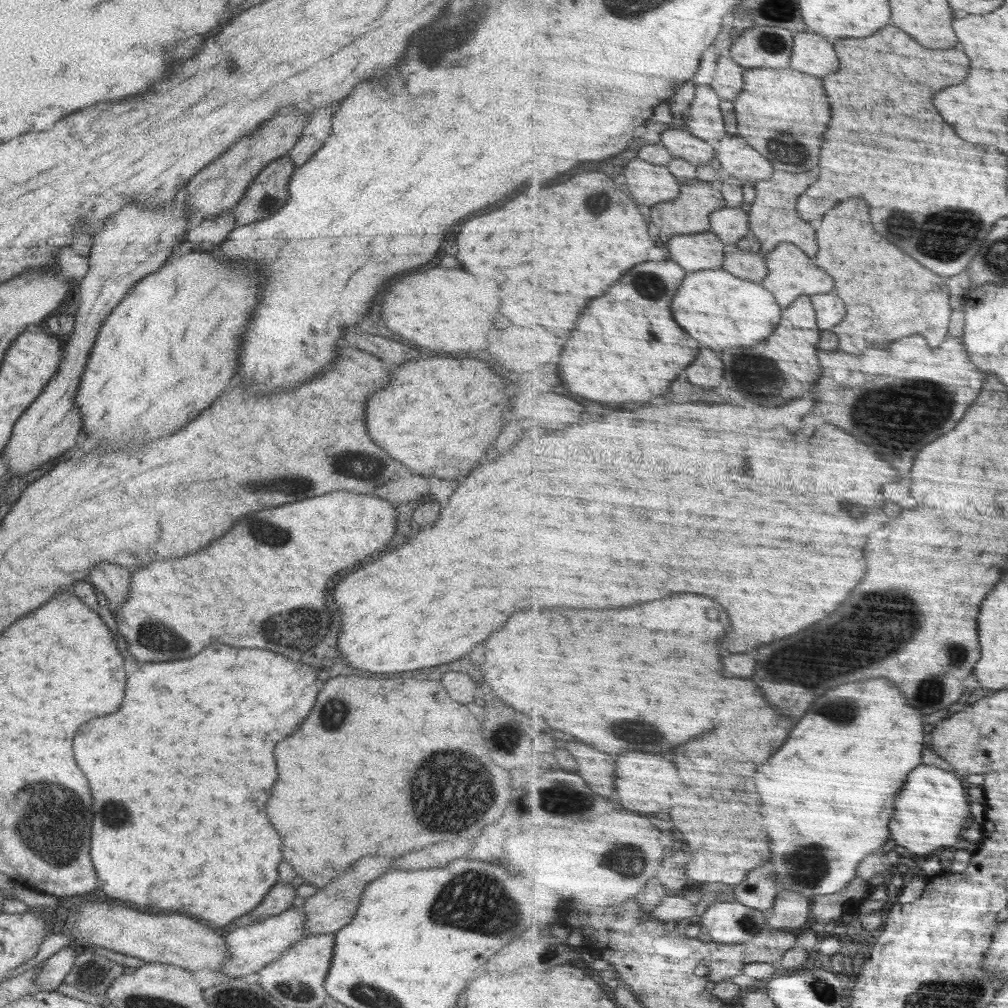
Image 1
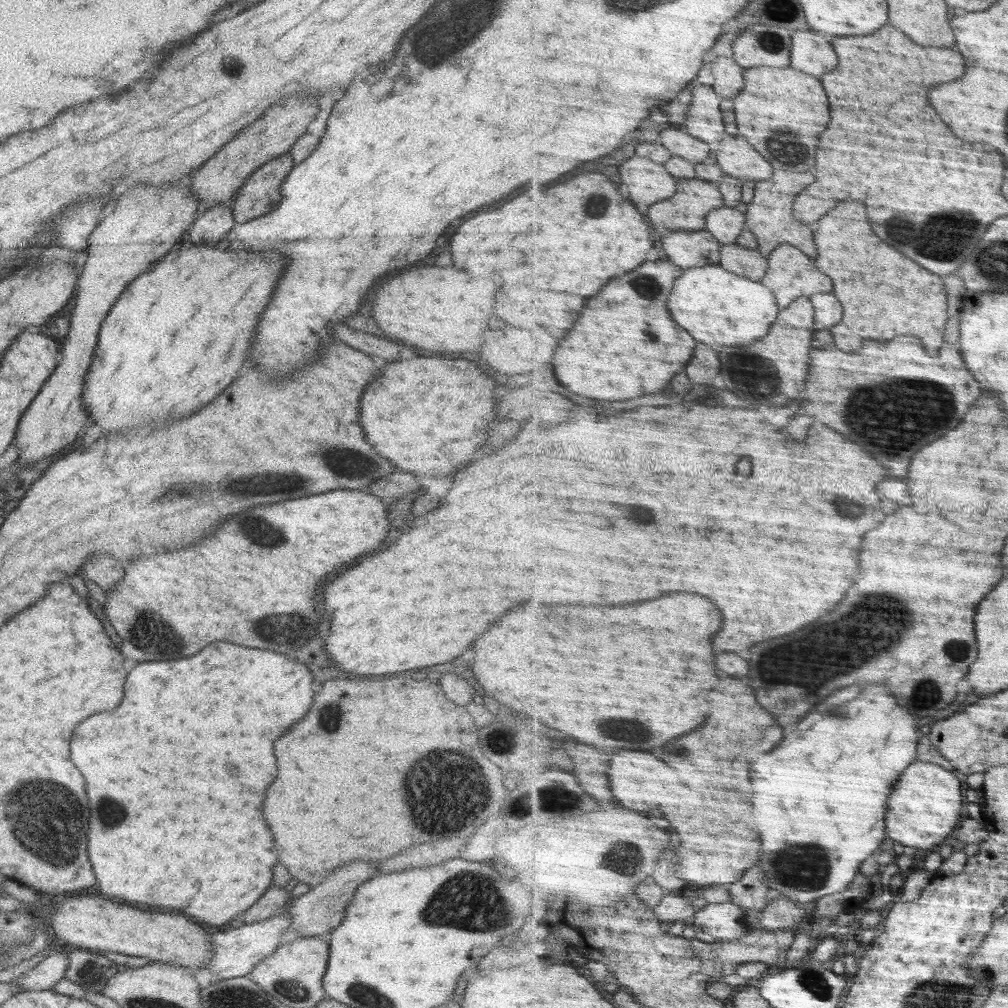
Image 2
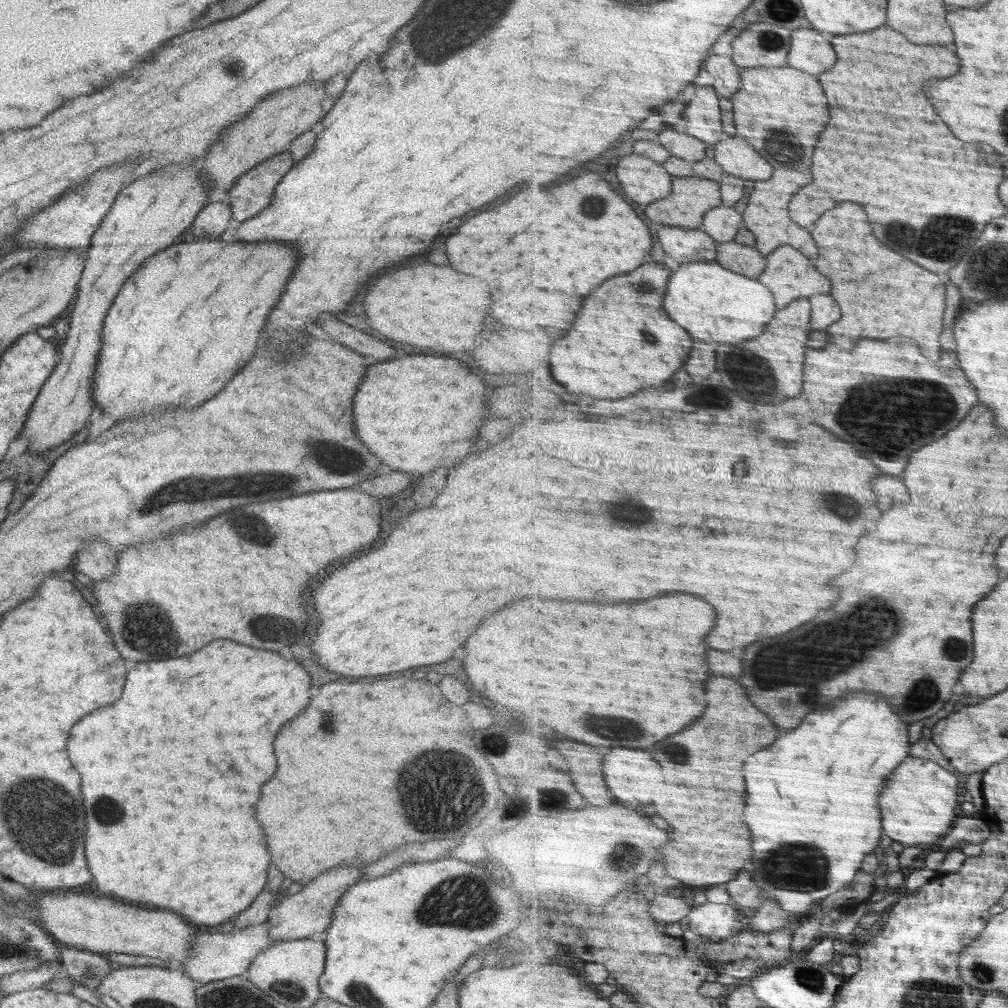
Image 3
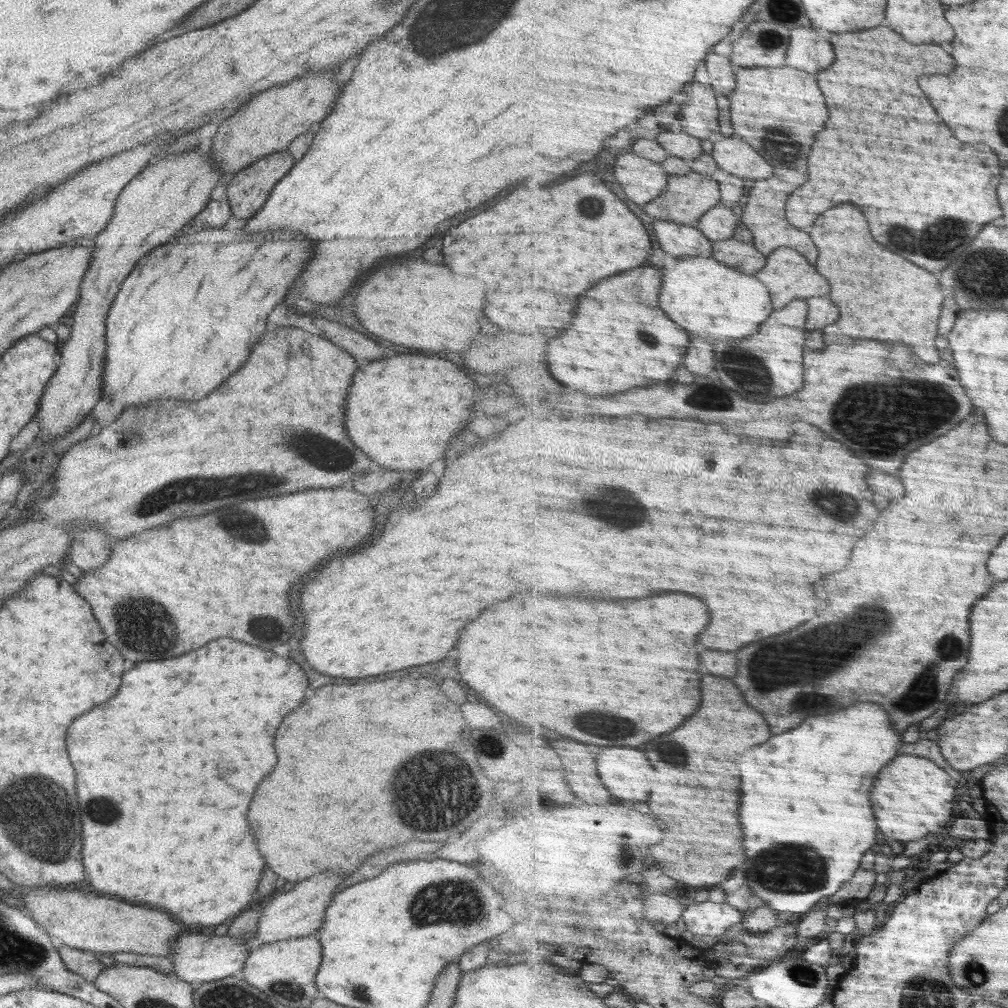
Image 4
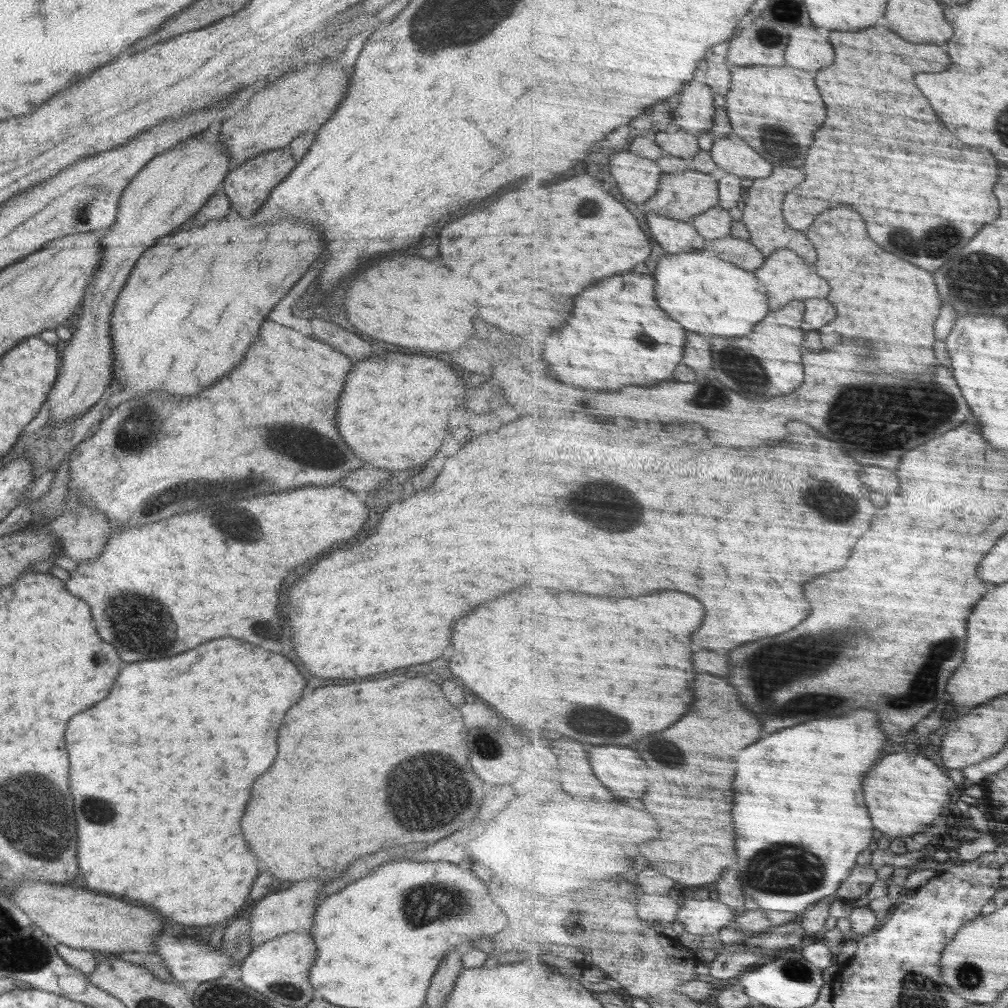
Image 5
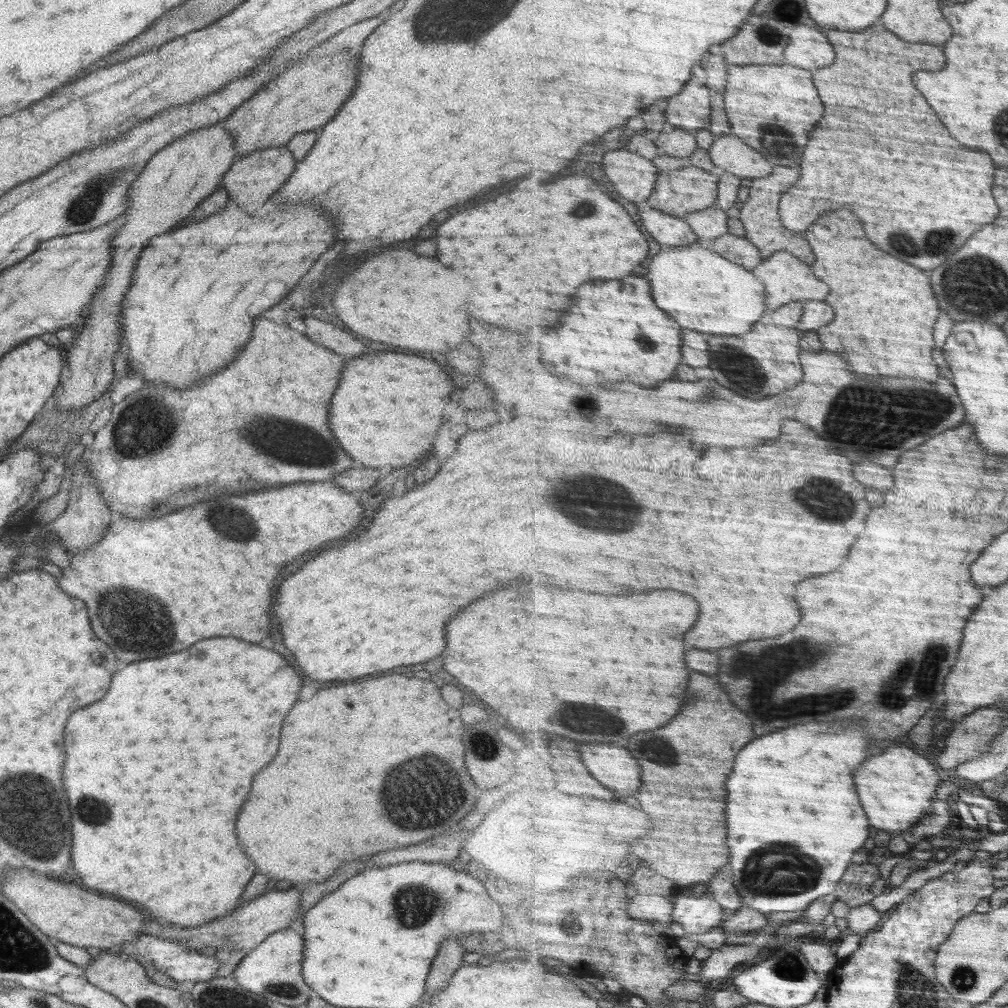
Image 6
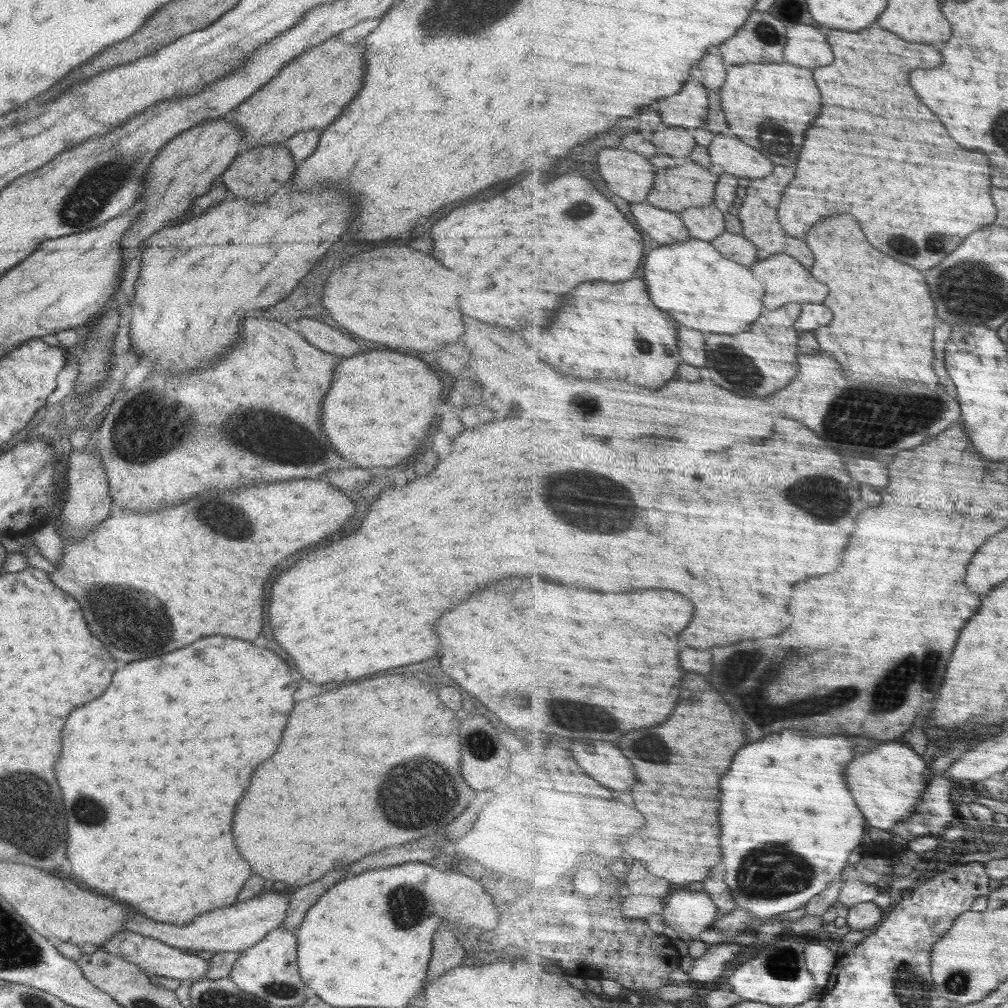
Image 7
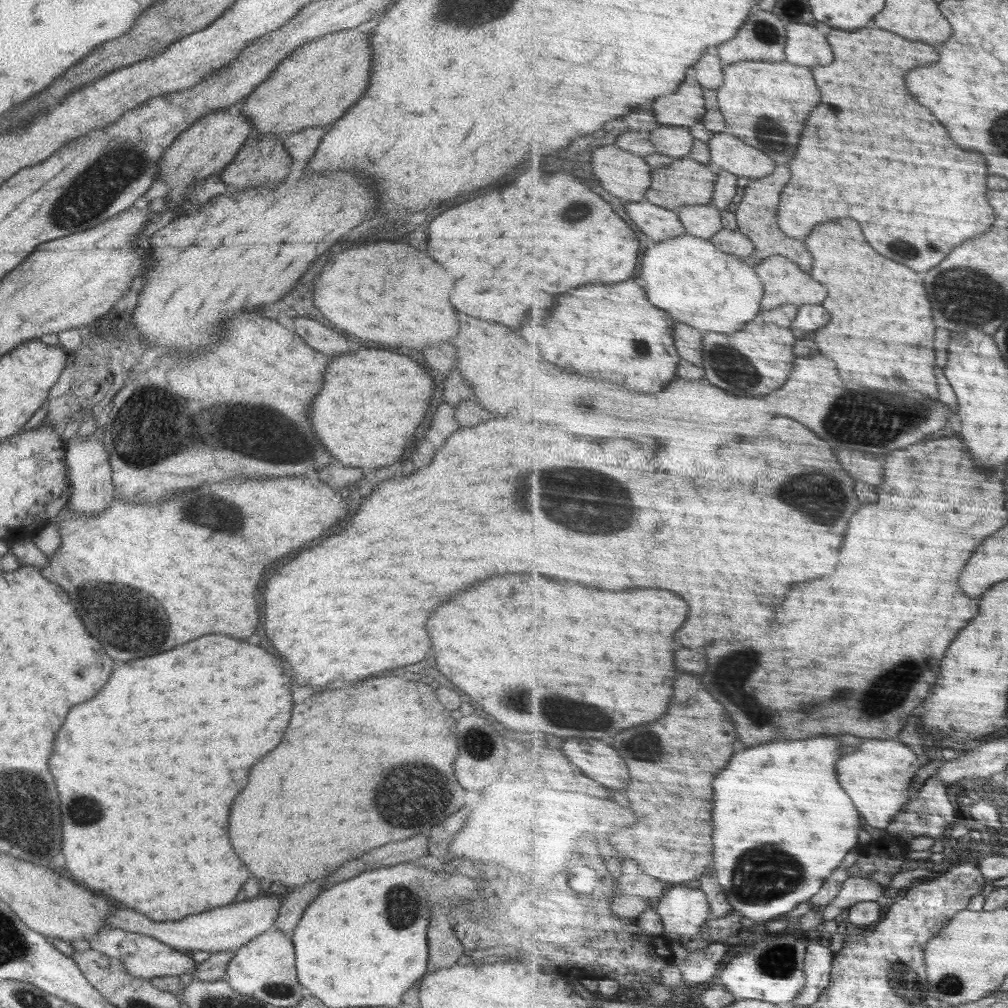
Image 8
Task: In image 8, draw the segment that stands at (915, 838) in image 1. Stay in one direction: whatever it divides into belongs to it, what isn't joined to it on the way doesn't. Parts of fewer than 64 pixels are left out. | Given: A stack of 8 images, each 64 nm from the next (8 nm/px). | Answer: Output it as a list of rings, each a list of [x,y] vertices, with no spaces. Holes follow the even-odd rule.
[[[894,739],[864,740],[858,752],[846,754],[840,764],[840,782],[848,788],[848,794],[856,800],[856,806],[864,814],[866,824],[876,830],[886,830],[892,820],[899,816],[903,809],[912,801],[910,789],[915,777],[923,768],[920,758],[906,744]]]

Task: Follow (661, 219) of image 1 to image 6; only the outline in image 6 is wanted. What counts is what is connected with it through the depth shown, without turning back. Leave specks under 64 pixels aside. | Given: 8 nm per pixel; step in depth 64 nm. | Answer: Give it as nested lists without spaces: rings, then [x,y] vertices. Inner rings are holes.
[[[697,166],[684,167],[675,171],[660,172],[656,192],[647,203],[647,208],[662,209],[666,213],[686,219],[694,211],[706,210],[716,206],[719,199],[720,172],[704,170]]]

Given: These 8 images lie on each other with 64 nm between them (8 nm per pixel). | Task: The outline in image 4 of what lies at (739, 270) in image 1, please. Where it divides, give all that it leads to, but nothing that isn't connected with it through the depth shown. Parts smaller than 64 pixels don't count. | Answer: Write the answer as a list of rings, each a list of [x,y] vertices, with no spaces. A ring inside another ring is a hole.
[[[736,238],[714,241],[713,256],[751,276],[762,271],[769,259],[754,243],[742,242]]]

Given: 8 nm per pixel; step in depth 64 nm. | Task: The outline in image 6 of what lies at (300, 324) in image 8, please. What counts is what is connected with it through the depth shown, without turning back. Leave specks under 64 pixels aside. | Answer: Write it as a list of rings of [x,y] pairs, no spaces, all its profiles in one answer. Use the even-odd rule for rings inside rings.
[[[304,317],[302,319],[304,320],[305,335],[314,344],[320,344],[340,356],[346,356],[346,360],[352,356],[362,356],[366,352],[364,343],[358,342],[356,338],[352,340],[352,336],[348,332],[344,332],[328,322],[322,322],[318,318]]]

